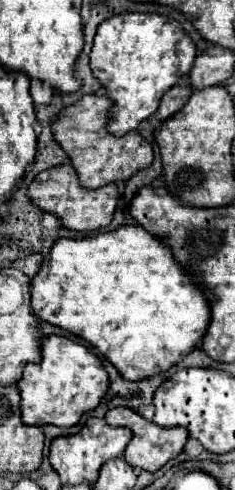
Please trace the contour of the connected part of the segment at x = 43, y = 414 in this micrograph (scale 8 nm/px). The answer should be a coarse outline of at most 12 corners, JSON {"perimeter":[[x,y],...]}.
{"perimeter":[[43,336],[17,382],[23,424],[71,428],[109,388],[99,356]]}

